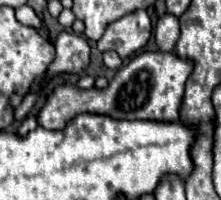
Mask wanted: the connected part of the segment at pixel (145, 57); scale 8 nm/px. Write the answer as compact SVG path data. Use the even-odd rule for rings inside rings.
M144 51L128 61L126 67L120 67L110 85L104 91L98 91L96 87L82 91L74 85L60 85L54 89L54 93L48 97L46 105L38 113L38 123L46 129L62 129L68 119L72 119L78 113L108 113L118 119L154 119L154 121L178 121L180 119L180 105L184 97L184 83L188 75L194 69L194 61L178 57L174 51L172 53L162 53L162 51Z

